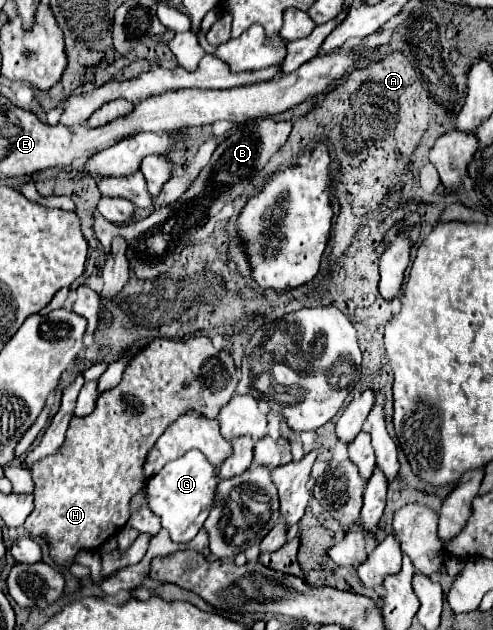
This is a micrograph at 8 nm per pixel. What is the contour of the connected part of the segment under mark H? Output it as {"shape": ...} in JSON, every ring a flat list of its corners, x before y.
{"shape":[[194,336,188,340,156,338,144,352,140,352,126,368,122,382,100,394,92,414,84,418,72,418,66,430,66,440,54,456,38,460,30,466,34,480,36,508,24,522,30,536,42,536,48,540,48,554,58,566,70,566,80,550,98,550,110,536,114,536,130,518,130,500,142,490,142,466,148,450,158,436,186,410,198,410,208,418,216,418,218,410,230,402,238,384,238,368,228,350,216,350,206,336]]}

